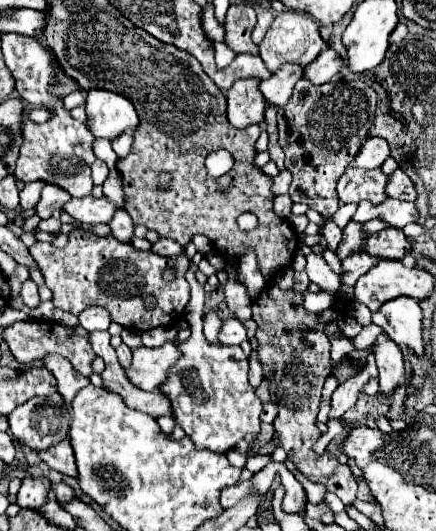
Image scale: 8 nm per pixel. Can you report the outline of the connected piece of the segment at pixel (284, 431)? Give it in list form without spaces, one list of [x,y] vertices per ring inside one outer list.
[[[277,284],[267,286],[253,302],[253,320],[257,322],[259,358],[265,368],[265,378],[271,380],[271,396],[279,412],[273,422],[273,440],[287,452],[287,460],[311,482],[323,484],[329,492],[337,494],[343,504],[353,504],[357,498],[357,478],[349,466],[343,466],[337,456],[323,452],[315,454],[313,444],[321,438],[317,428],[317,412],[323,384],[331,372],[329,340],[325,336],[325,324],[317,320],[317,314],[303,310],[303,294],[295,290],[281,290]]]

